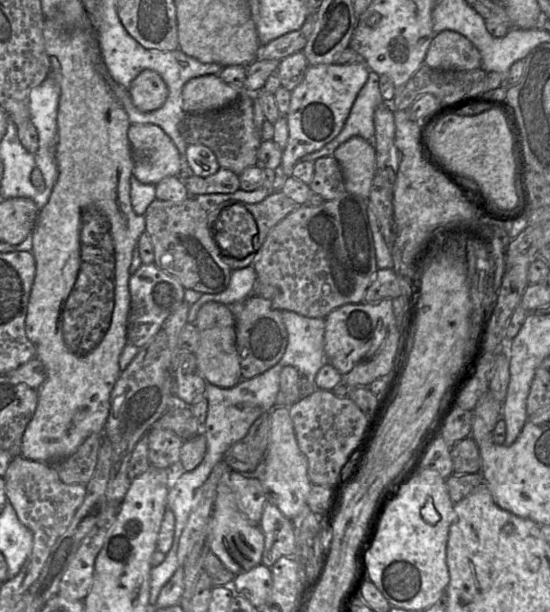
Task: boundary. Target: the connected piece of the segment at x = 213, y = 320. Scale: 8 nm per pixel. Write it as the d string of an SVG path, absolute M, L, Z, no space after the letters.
M210 301L202 305L196 320L192 322L199 332L199 344L194 352L198 369L206 382L222 388L231 388L243 378L241 375L239 355L236 346L235 322L230 308L222 303Z

